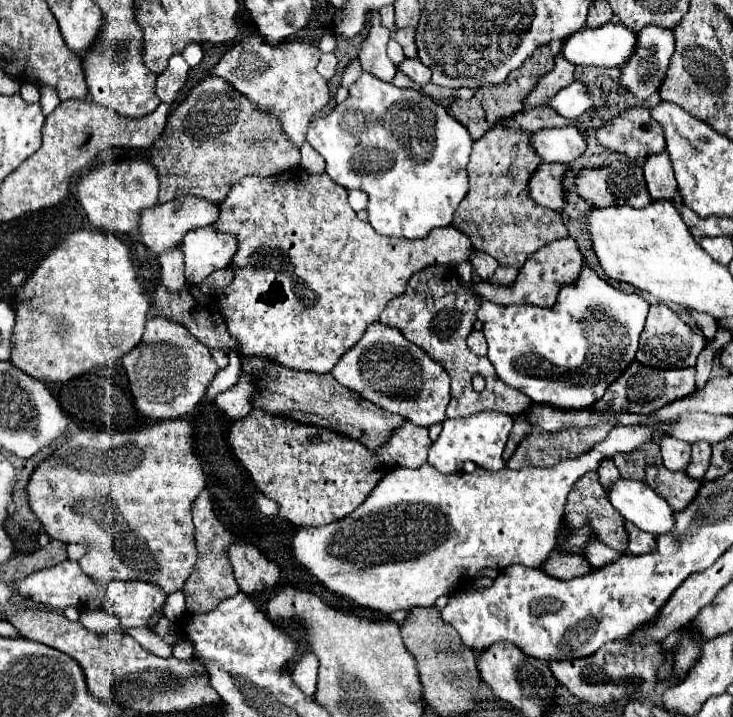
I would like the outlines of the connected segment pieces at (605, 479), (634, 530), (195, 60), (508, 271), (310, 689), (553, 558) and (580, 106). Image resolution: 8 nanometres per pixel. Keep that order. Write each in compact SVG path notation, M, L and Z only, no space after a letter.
M604 459L604 463L600 463L598 475L600 475L600 483L602 483L604 489L608 489L610 483L614 483L620 477L620 473L616 471L616 465L612 463L612 459Z
M624 523L624 527L628 531L628 551L632 555L642 555L656 547L654 535L648 535L648 533L640 531L638 527L632 527L632 523Z
M190 43L190 45L182 51L182 57L186 59L186 63L188 63L190 67L196 67L196 65L202 61L202 57L204 57L204 49L202 49L200 43Z
M498 267L496 273L492 275L492 285L512 285L516 281L516 275L518 275L518 269L514 267Z
M304 653L302 659L292 667L290 671L292 681L296 683L296 687L300 687L300 691L314 699L316 693L316 681L318 681L318 659L314 653Z
M552 551L548 555L548 559L540 565L540 569L546 575L552 575L556 579L572 579L572 577L580 577L592 571L592 567L586 563L586 559L578 553L560 553L560 551Z
M574 81L574 83L570 83L568 87L560 89L560 91L558 91L552 99L548 99L548 103L544 103L544 105L550 107L550 109L554 109L558 115L562 115L562 117L566 117L566 119L578 119L578 117L582 117L582 115L590 109L592 99L590 99L588 89L586 89L582 83Z

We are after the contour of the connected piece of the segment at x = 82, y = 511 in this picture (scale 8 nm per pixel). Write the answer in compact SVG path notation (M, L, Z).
M172 419L132 433L78 431L32 473L28 497L34 515L50 539L90 545L78 565L96 583L98 593L104 591L112 579L156 583L164 595L184 587L196 563L192 503L206 485L200 461L194 457L192 429L194 423L190 419Z

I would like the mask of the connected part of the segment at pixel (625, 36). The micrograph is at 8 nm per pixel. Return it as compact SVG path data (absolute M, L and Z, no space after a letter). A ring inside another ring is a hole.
M606 23L596 29L582 27L568 35L562 45L562 55L578 67L622 67L634 53L634 47L636 33L628 31L622 23Z

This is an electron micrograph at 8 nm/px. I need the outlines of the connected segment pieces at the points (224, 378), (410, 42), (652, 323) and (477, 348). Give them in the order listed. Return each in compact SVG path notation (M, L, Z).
M230 349L226 355L228 355L230 363L228 363L228 367L226 367L224 371L218 371L218 373L216 373L216 377L214 377L214 381L210 383L208 393L206 393L206 397L204 397L206 401L214 401L220 391L230 389L230 387L238 381L240 373L242 373L242 359L240 359L238 351Z
M412 27L392 31L392 39L396 39L396 41L402 45L406 57L418 57L418 53L416 53L416 43L414 43L414 33L416 33L416 31L414 31Z
M656 303L650 307L646 317L646 325L640 337L640 347L636 351L636 361L644 367L652 369L680 369L680 367L694 367L698 353L708 345L708 341L692 331L676 313L672 313L666 305Z
M472 331L468 335L468 347L474 355L486 355L488 351L488 345L486 345L486 339L484 339L484 333L482 331Z

